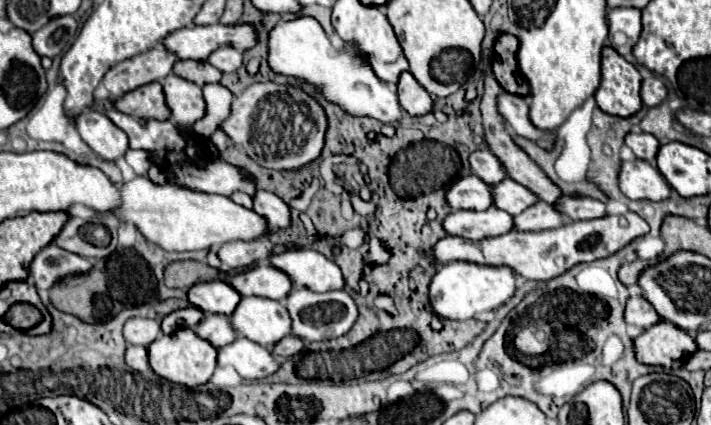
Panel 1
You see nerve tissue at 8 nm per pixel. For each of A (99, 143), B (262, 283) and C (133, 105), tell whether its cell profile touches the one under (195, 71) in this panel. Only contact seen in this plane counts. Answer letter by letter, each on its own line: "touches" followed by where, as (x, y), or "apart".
A: apart
B: apart
C: apart

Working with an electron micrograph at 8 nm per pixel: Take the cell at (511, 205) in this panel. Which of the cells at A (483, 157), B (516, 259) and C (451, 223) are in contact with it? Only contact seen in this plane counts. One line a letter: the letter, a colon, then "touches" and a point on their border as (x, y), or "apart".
A: touches (499, 181)
B: apart
C: touches (502, 210)

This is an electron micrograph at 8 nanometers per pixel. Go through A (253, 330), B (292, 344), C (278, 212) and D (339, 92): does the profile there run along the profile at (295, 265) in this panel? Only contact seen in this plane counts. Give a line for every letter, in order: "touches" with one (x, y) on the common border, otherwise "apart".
A: apart
B: apart
C: apart
D: apart

